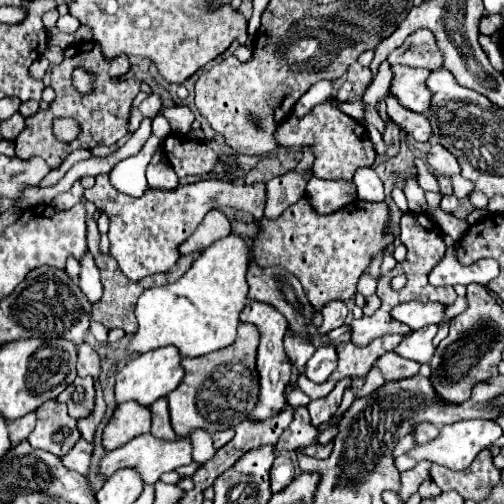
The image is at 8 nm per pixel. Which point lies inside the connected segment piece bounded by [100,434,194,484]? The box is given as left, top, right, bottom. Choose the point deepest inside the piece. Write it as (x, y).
(153, 456)

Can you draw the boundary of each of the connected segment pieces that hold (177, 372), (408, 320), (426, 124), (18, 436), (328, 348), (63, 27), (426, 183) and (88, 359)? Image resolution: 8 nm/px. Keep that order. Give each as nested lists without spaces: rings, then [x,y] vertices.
[[[164,346],[164,348],[138,354],[116,376],[116,402],[122,404],[128,400],[136,400],[144,406],[150,406],[158,398],[168,396],[174,388],[178,388],[182,378],[184,378],[184,366],[182,366],[182,356],[178,348]]]
[[[404,302],[392,310],[392,318],[400,320],[412,330],[420,330],[428,324],[440,324],[446,308],[448,306],[442,302]]]
[[[388,94],[386,96],[386,106],[388,106],[388,116],[402,128],[406,134],[410,134],[416,142],[428,142],[432,138],[432,126],[430,120],[424,114],[412,112],[404,108],[396,96]]]
[[[30,412],[18,420],[12,420],[8,424],[8,432],[10,432],[10,442],[12,446],[16,446],[20,440],[26,440],[28,434],[34,430],[36,424],[36,412]]]
[[[332,344],[320,346],[306,364],[306,376],[312,382],[326,382],[328,376],[336,370],[336,364],[338,364],[336,346],[332,346]]]
[[[66,14],[66,16],[60,16],[58,18],[58,30],[60,32],[66,32],[66,34],[74,34],[78,28],[80,28],[80,22],[74,18],[74,16],[70,16],[70,14]]]
[[[419,158],[414,159],[414,165],[417,168],[417,181],[419,186],[425,191],[432,191],[440,193],[440,188],[436,178],[427,169],[424,160]]]
[[[80,344],[78,346],[78,364],[76,364],[78,376],[92,376],[92,378],[100,378],[100,356],[88,346],[88,344]]]

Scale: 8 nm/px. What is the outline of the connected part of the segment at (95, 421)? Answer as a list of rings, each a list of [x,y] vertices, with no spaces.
[[[96,380],[96,392],[98,392],[98,396],[96,396],[96,408],[94,408],[92,416],[88,416],[84,420],[78,420],[78,430],[80,430],[82,438],[88,440],[90,444],[94,442],[94,432],[96,432],[96,428],[98,428],[98,424],[100,424],[104,412],[106,412],[106,402],[102,398],[102,388],[100,388],[98,380]]]

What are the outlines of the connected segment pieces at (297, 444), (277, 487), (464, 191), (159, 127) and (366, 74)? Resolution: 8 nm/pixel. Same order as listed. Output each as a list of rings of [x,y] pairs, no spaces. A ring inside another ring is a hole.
[[[296,408],[296,416],[276,444],[276,450],[300,450],[304,446],[318,444],[318,430],[310,422],[308,408]]]
[[[278,456],[274,460],[272,472],[270,472],[270,484],[272,484],[272,492],[280,492],[284,490],[294,478],[294,464],[290,458],[286,456]]]
[[[456,174],[456,176],[452,176],[450,178],[452,180],[452,186],[453,186],[453,194],[458,199],[464,198],[464,196],[468,196],[470,192],[472,192],[472,186],[460,176],[460,174]]]
[[[158,114],[154,118],[154,122],[152,122],[152,134],[154,136],[168,136],[170,134],[170,124],[168,124],[168,120],[162,114]]]
[[[358,62],[350,64],[348,68],[348,80],[344,82],[344,86],[338,90],[336,98],[340,102],[348,102],[348,100],[362,100],[366,88],[370,86],[372,82],[372,72],[370,68],[364,68],[360,66]]]

